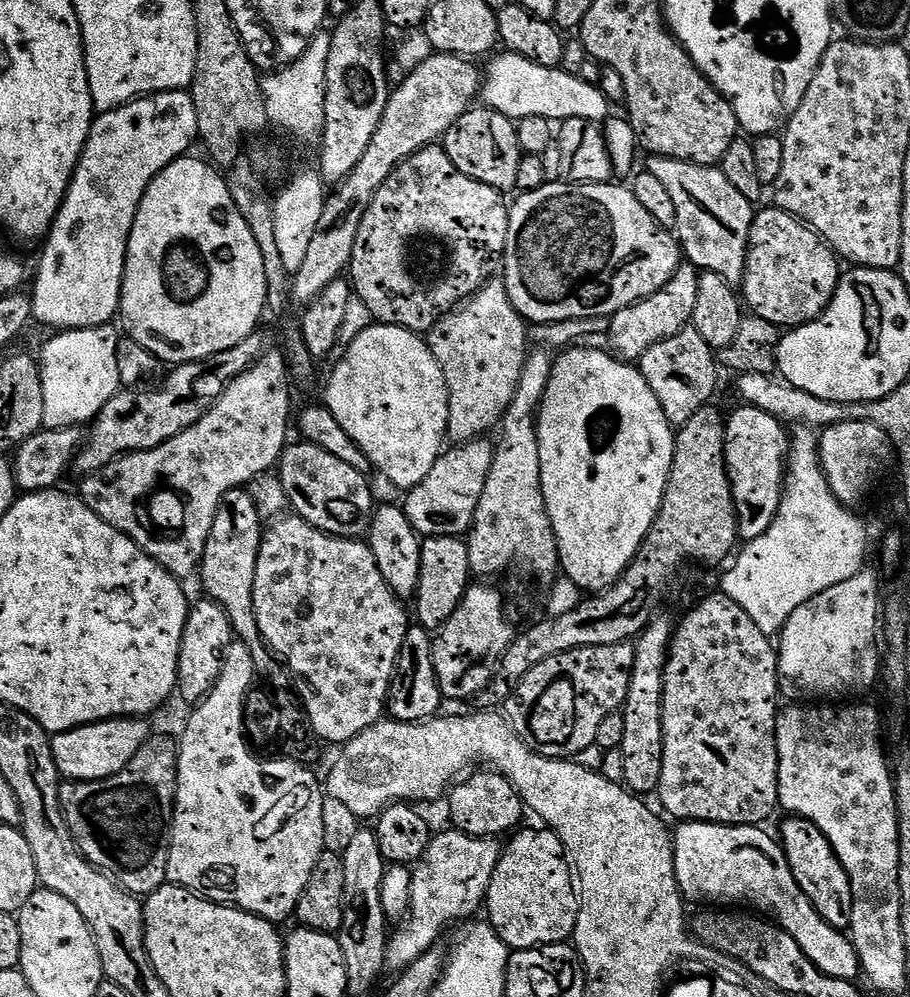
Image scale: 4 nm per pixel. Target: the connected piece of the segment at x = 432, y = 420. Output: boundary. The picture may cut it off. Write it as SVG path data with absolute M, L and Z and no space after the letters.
M372 322L369 325L369 328L362 329L349 342L348 349L344 352L344 357L337 362L336 369L333 370L332 377L328 380L328 389L324 392L323 403L330 410L330 414L334 414L334 418L338 418L338 426L342 426L342 430L346 430L346 434L350 434L352 441L364 451L369 465L373 469L377 468L394 487L410 490L414 486L418 486L418 482L422 482L422 478L426 478L426 474L430 474L434 462L446 448L448 419L450 418L450 402L448 401L446 378L442 374L442 366L438 366L434 354L428 349L427 339L423 335L411 332L408 328L400 328L396 324Z

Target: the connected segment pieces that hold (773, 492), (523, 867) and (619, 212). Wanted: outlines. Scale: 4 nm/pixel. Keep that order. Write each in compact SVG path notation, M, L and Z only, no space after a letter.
M740 406L724 425L724 461L736 507L736 531L741 541L762 538L778 514L788 466L790 432L781 421L757 408Z
M517 831L511 837L513 840L503 845L494 878L488 887L487 923L512 950L562 944L571 941L576 931L580 902L574 872L556 833L543 831Z
M620 182L606 184L545 183L538 190L517 195L516 205L513 203L508 213L508 237L502 257L502 272L504 268L502 279L510 294L510 302L514 306L514 310L518 310L518 314L523 316L529 325L611 318L618 310L629 308L631 304L650 298L655 292L662 290L662 286L666 286L666 282L670 282L672 275L680 269L682 249L677 237L669 229L654 222L654 218L650 218L650 214L646 214L642 202L638 202L638 198L634 198L631 187L624 185L623 188L622 185L616 183Z

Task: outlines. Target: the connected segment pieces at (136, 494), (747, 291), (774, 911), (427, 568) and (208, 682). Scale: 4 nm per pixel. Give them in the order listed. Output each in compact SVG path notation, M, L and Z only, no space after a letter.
M265 351L255 364L228 384L208 413L182 434L145 452L127 453L83 477L84 485L78 489L78 495L84 504L90 506L98 518L114 526L114 530L131 538L171 576L185 578L199 569L210 538L210 526L214 526L214 514L227 492L251 485L280 463L290 440L288 415L292 412L292 392L288 389L290 369L287 359L276 352Z
M775 206L753 215L742 281L742 300L751 315L781 330L808 324L828 309L841 275L842 264L836 253L795 216Z
M684 822L674 832L674 866L680 894L700 906L731 906L751 910L781 928L810 958L822 974L855 981L861 975L860 959L851 939L830 926L802 894L784 856L784 849L760 826Z
M429 536L420 545L420 553L422 554L422 566L420 567L420 581L418 582L418 590L414 597L414 605L416 604L416 612L414 608L414 616L418 619L419 627L429 630L439 630L450 618L450 614L454 614L454 610L458 610L458 606L462 602L464 593L470 587L470 577L472 576L472 567L470 566L470 554L468 553L468 545L459 536Z
M201 598L197 604L195 601L189 607L186 626L182 630L182 646L176 675L178 696L181 696L188 706L199 704L210 694L210 690L218 682L218 674L222 674L224 659L232 643L232 623L222 606L218 606L213 600Z

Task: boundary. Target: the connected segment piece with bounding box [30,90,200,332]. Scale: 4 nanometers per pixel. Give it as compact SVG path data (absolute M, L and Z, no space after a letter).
M184 90L141 96L121 108L101 112L93 119L88 141L72 172L62 206L42 244L44 253L36 268L36 285L30 291L35 323L45 324L51 330L70 332L112 324L117 319L128 239L138 206L157 174L166 170L170 162L185 155L192 143L197 143L199 130L196 104Z

